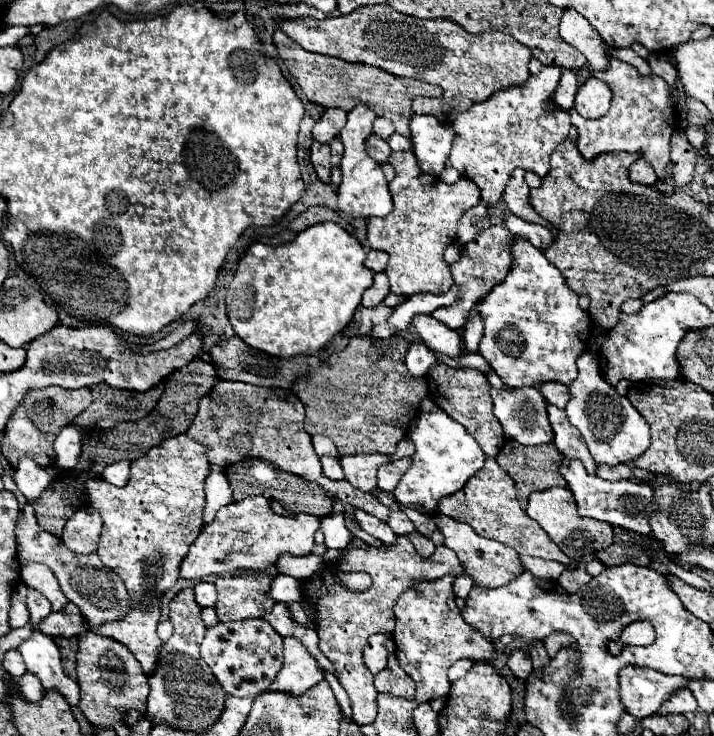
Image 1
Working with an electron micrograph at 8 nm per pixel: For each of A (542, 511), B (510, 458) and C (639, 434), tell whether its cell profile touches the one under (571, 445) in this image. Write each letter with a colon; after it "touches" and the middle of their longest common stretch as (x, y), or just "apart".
A: apart
B: touches (558, 448)
C: touches (580, 435)

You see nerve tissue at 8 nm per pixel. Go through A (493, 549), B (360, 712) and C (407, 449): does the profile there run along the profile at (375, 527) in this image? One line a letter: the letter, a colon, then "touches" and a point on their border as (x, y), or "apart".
A: apart
B: touches (393, 544)
C: apart

